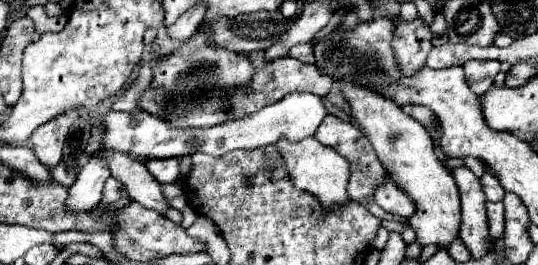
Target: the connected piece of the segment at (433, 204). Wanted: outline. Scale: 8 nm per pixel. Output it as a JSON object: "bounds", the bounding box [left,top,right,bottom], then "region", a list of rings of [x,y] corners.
{"bounds":[341,83,459,247],"region":[[[343,83],[341,91],[349,99],[353,125],[359,127],[371,141],[377,159],[391,175],[395,185],[413,199],[415,215],[407,221],[417,233],[417,243],[439,243],[441,247],[447,247],[459,235],[459,191],[455,181],[451,179],[451,171],[437,159],[433,139],[429,137],[425,127],[405,115],[393,101],[383,99],[381,95],[375,95],[363,87]]]}

